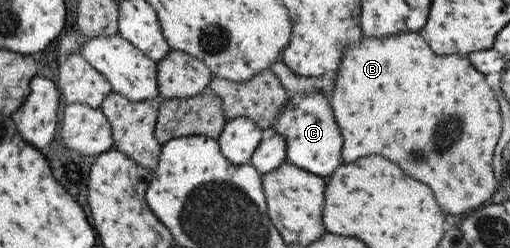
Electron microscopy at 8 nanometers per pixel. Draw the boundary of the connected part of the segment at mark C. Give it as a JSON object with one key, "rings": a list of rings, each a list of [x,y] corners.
{"rings":[[[321,90],[302,96],[287,96],[271,131],[285,140],[285,161],[307,173],[323,177],[341,165],[341,135],[329,108],[328,97]]]}

